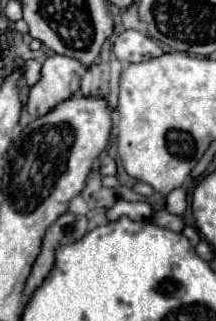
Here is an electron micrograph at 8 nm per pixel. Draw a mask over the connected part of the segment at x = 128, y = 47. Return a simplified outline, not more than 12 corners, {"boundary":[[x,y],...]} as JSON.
{"boundary":[[127,29],[115,39],[121,61],[147,61],[161,47]]}

